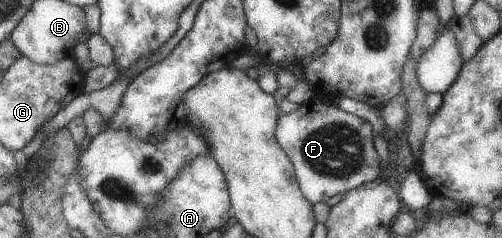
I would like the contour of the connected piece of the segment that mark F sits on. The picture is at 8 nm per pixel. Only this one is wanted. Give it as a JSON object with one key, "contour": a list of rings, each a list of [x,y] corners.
{"contour":[[[316,98],[300,104],[294,111],[280,113],[275,127],[276,141],[293,165],[300,191],[311,206],[324,203],[336,193],[343,194],[381,175],[378,155],[372,145],[373,137],[372,128],[366,120]]]}

